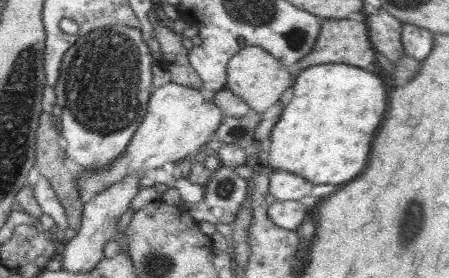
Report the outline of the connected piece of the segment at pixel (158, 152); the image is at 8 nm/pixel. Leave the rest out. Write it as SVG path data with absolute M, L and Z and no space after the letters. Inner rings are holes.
M173 82L153 87L147 113L129 140L126 151L123 151L120 158L114 159L108 168L101 168L96 172L81 171L77 187L94 196L134 171L154 172L167 162L183 161L185 157L196 153L199 147L213 139L214 131L221 125L223 116L212 99L207 99L200 90Z

